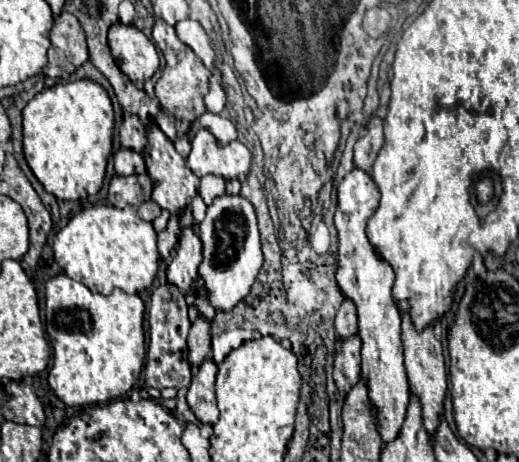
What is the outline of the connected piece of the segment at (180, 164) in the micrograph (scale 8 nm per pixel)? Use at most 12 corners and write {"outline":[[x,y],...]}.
{"outline":[[150,120],[151,198],[176,214],[190,206],[200,178]]}

